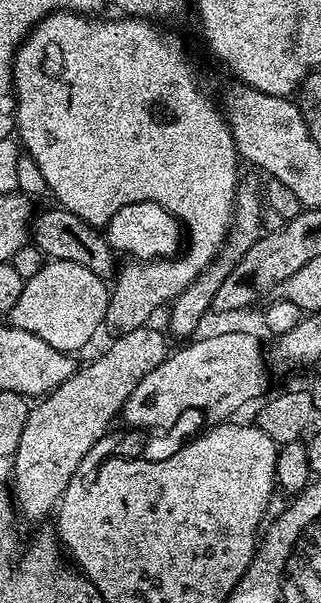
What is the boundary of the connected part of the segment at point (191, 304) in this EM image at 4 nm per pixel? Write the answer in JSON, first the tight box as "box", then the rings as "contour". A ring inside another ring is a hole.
{"box":[166,176,265,340],"contour":[[[248,176],[241,177],[240,181],[236,184],[236,203],[232,209],[232,223],[228,226],[228,237],[224,245],[221,246],[218,253],[214,256],[212,265],[207,266],[200,273],[194,280],[194,284],[190,284],[190,288],[186,288],[186,292],[182,292],[175,298],[170,304],[170,309],[167,311],[167,314],[169,314],[166,330],[173,339],[184,338],[180,340],[188,340],[197,333],[195,330],[199,328],[200,321],[207,314],[210,314],[212,310],[212,301],[218,293],[218,288],[222,284],[222,280],[226,280],[226,276],[230,276],[230,272],[234,272],[238,260],[242,260],[242,256],[246,256],[246,252],[250,252],[250,248],[259,240],[264,229],[264,210],[265,207],[262,205],[261,179],[248,178]]]}

